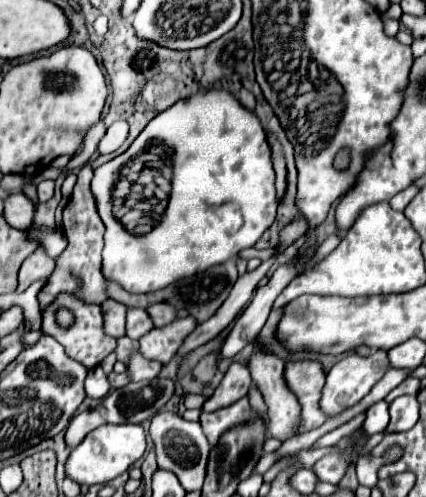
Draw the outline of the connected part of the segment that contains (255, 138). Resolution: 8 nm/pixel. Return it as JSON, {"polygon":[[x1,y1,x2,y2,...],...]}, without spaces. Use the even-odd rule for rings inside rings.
{"polygon":[[225,90,195,94,157,114,127,152,95,168,91,186,95,198,99,198,99,216,107,228,103,276,133,294,163,290,177,280,223,264,243,248,255,246,275,222,279,206,271,148,263,126,253,112,245,110],[151,142,161,142,173,150,173,190,163,220,149,234,135,236,113,216,111,198,121,168]]}

